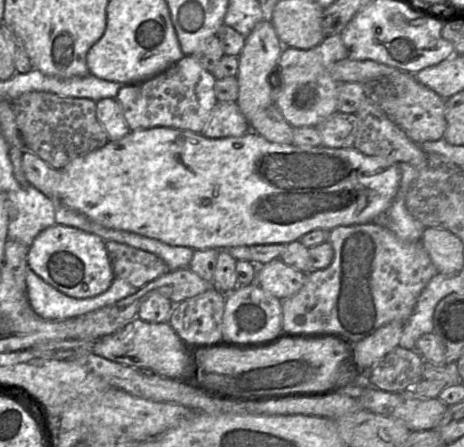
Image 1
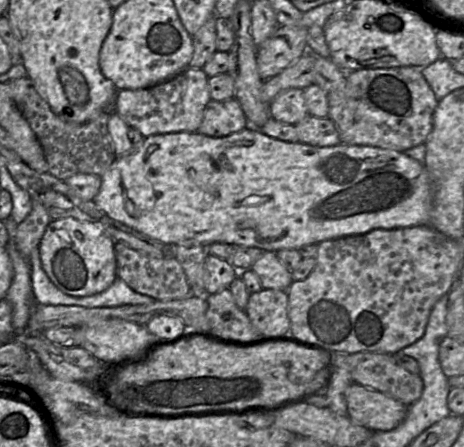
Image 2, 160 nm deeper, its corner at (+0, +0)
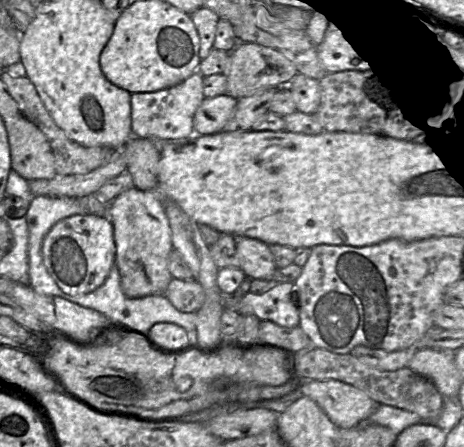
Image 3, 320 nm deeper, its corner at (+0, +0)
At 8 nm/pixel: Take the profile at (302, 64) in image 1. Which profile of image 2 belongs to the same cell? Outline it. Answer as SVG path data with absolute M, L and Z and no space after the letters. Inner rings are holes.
M301 88L284 90L270 102L270 117L279 122L296 125L308 115Z

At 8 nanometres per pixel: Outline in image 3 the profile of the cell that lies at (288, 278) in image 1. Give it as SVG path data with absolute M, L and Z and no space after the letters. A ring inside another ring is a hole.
M235 236L241 269L247 277L272 280L277 266L270 246L256 238Z

